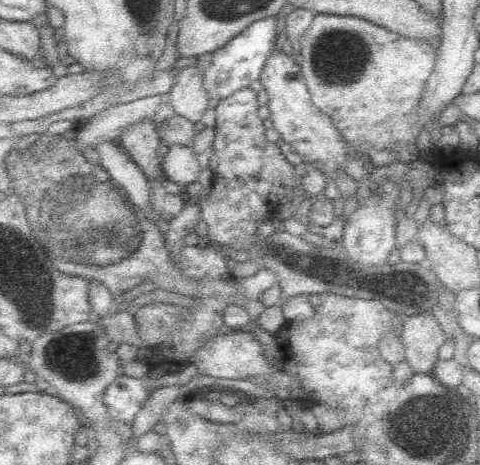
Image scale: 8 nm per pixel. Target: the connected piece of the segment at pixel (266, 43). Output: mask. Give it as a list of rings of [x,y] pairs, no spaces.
[[[280,16],[265,17],[254,21],[238,36],[233,37],[227,45],[213,52],[210,67],[204,71],[202,86],[207,92],[208,99],[213,104],[235,93],[238,89],[247,87],[255,79],[259,79],[262,67],[274,47],[277,22]]]

